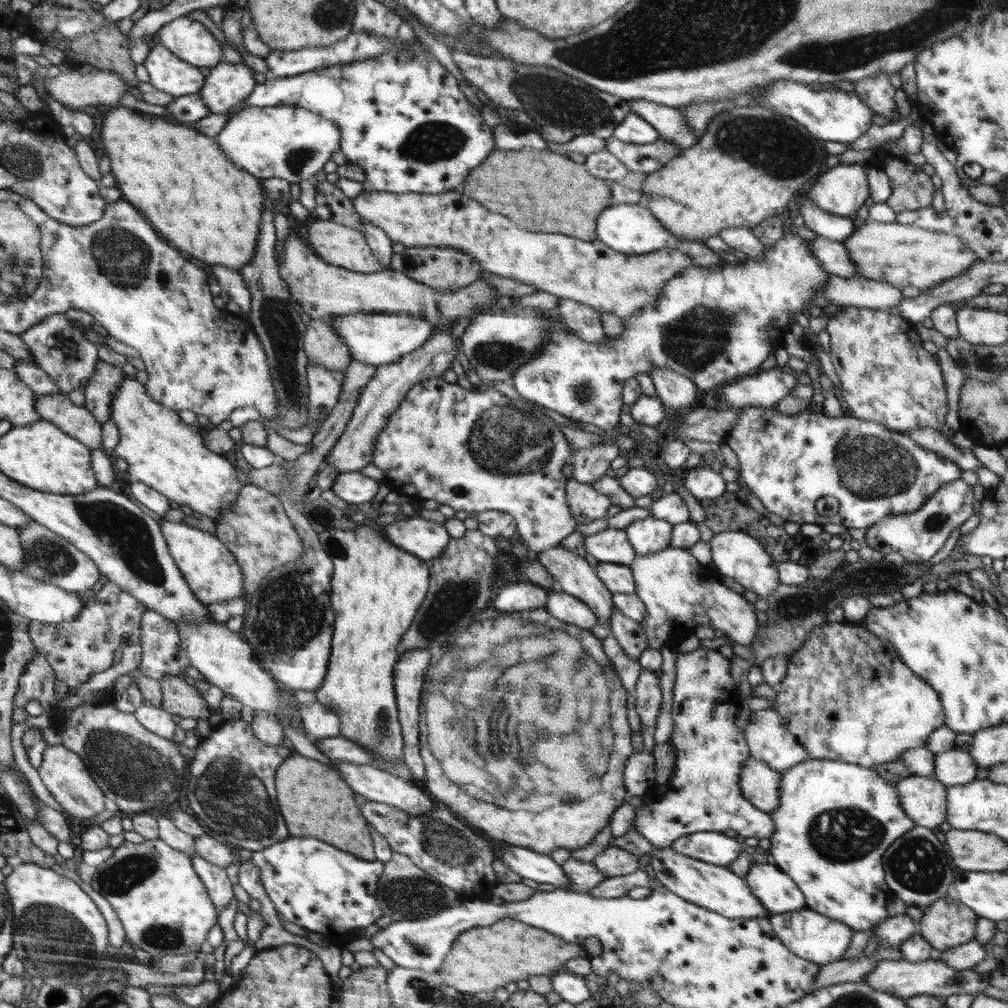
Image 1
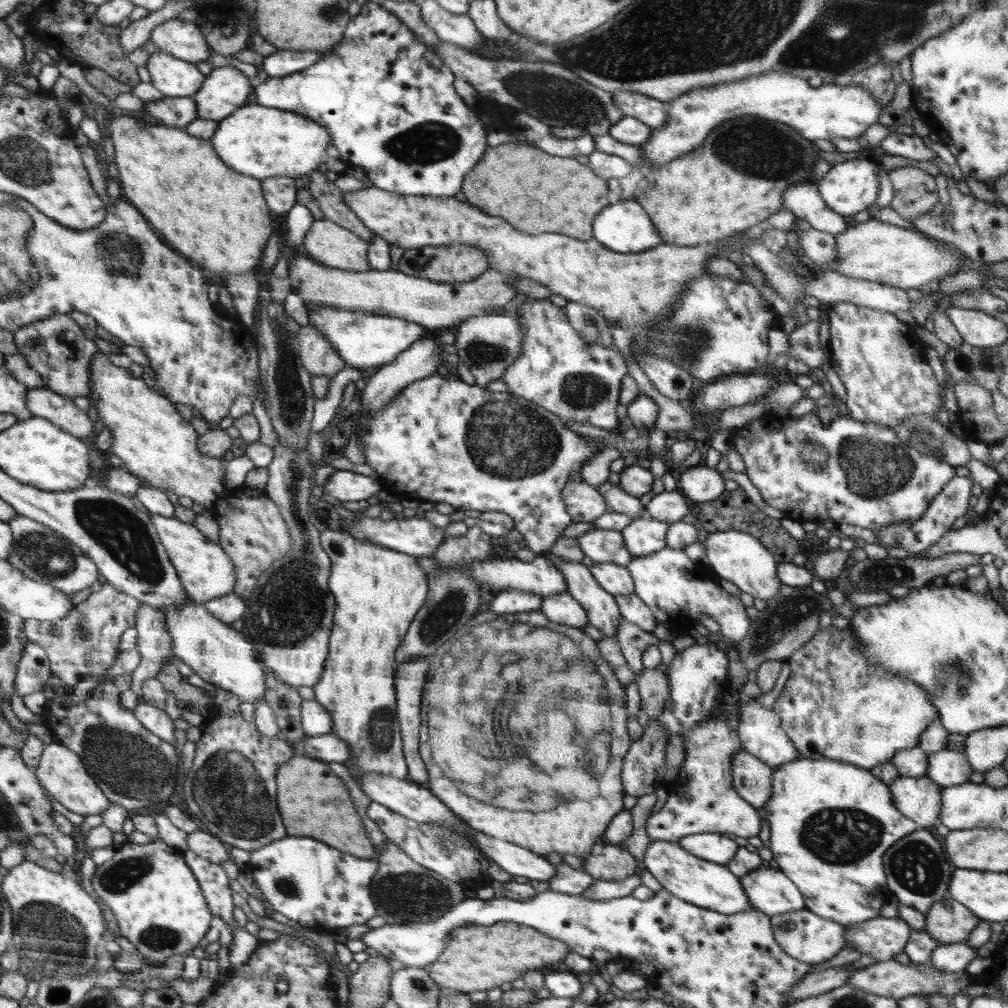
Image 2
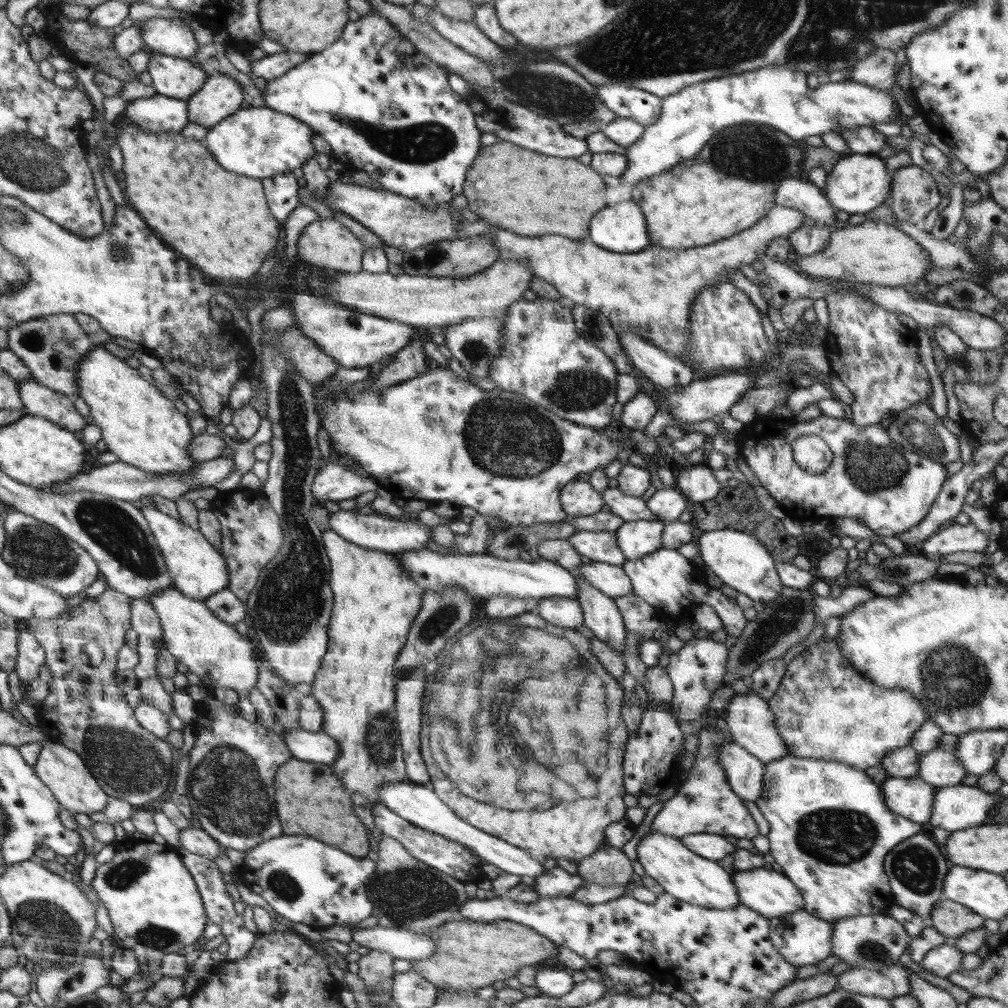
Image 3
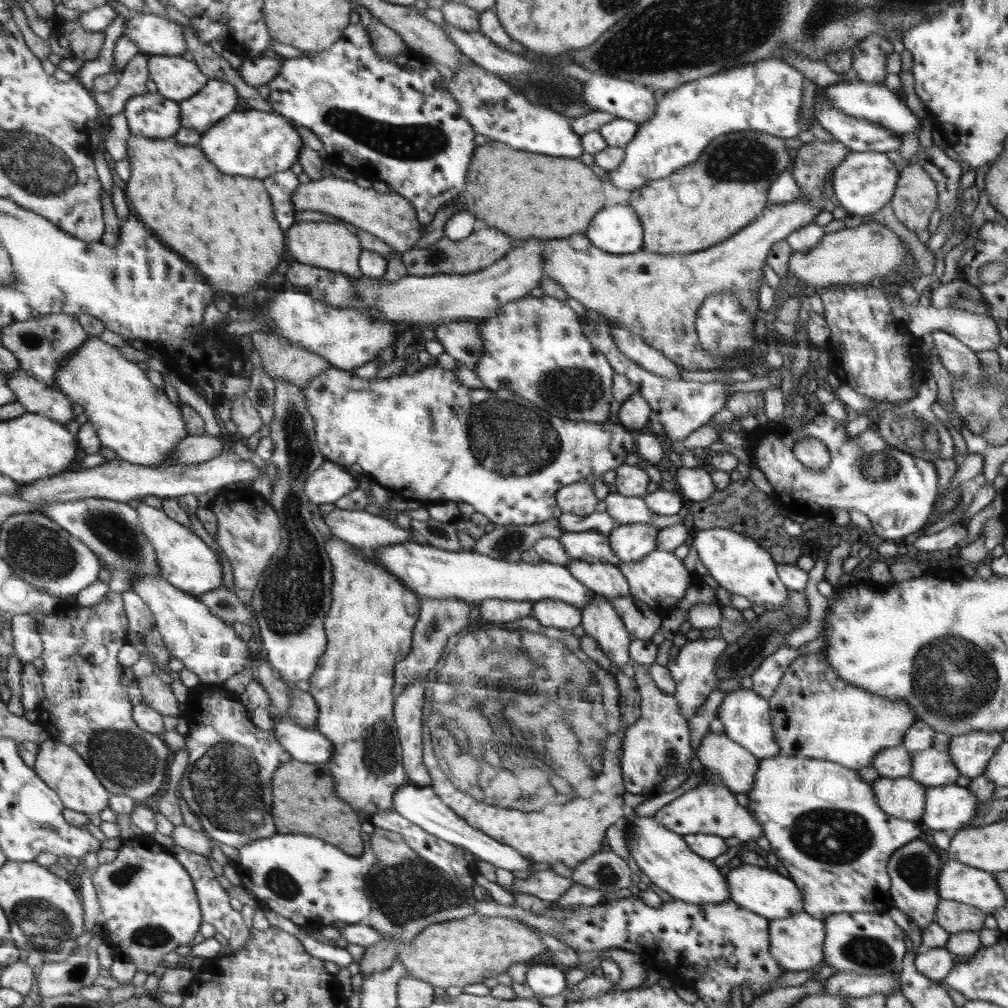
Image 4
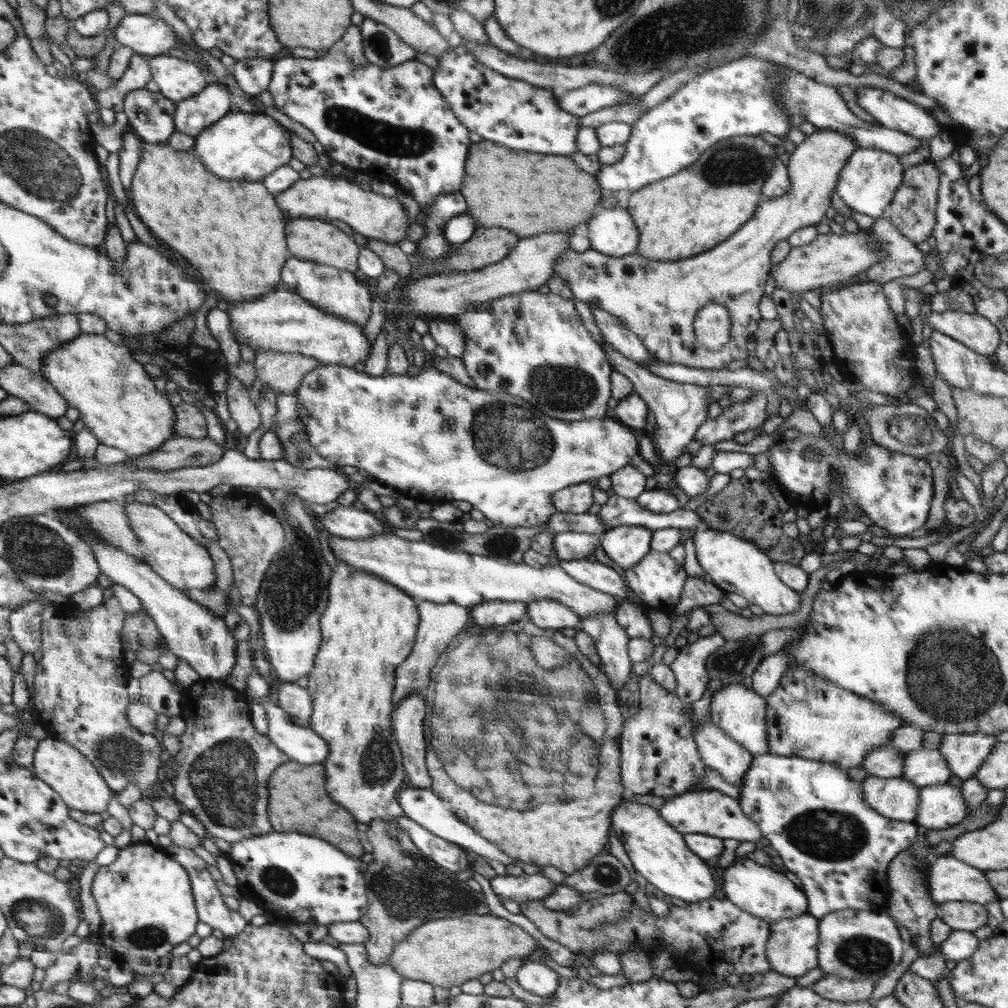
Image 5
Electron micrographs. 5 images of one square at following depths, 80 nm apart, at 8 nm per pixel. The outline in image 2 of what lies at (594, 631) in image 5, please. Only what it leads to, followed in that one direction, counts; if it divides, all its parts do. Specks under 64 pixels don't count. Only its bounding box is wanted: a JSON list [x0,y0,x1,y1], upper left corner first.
[548,558,622,638]

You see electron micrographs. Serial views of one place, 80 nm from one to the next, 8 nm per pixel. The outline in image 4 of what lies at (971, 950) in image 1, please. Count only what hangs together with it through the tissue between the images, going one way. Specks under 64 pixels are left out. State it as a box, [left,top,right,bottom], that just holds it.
[915,946,957,981]

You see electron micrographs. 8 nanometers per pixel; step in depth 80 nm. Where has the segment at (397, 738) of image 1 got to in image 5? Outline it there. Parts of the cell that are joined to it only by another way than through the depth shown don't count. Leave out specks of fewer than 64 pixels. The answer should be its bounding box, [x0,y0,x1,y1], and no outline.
[308,559,419,827]

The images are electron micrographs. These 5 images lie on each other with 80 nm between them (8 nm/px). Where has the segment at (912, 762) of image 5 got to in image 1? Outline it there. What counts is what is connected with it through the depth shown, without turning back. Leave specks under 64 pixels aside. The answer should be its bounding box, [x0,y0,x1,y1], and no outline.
[932,749,978,788]

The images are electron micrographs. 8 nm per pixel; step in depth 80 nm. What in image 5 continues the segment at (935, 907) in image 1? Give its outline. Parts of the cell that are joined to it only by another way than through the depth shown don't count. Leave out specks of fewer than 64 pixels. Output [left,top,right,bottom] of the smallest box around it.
[940,901,988,931]

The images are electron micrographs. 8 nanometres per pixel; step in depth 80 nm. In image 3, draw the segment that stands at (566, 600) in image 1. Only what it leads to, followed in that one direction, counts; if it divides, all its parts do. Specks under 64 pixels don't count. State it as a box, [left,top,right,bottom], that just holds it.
[536,598,584,629]

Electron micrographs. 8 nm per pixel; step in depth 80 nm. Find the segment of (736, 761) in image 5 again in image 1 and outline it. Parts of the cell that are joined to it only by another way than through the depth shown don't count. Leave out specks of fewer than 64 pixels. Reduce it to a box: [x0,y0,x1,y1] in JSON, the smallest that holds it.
[739,757,781,813]

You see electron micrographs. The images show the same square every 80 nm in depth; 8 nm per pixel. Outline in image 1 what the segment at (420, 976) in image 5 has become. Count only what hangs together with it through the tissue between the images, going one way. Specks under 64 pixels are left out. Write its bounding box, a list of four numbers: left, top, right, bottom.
[438,918,589,995]

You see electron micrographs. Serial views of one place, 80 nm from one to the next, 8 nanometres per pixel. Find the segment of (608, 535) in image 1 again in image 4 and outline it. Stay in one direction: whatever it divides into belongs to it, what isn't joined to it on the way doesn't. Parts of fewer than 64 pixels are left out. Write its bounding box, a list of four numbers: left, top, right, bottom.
[560,532,620,565]

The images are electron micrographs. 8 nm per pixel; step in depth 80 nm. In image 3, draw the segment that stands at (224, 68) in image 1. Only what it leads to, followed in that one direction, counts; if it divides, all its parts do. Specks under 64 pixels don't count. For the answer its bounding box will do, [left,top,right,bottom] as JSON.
[187,73,244,128]

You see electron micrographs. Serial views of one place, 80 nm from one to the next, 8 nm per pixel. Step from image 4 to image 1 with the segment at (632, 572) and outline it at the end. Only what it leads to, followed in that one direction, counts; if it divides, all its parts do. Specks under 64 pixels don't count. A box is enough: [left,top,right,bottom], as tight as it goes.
[630,547,758,650]

